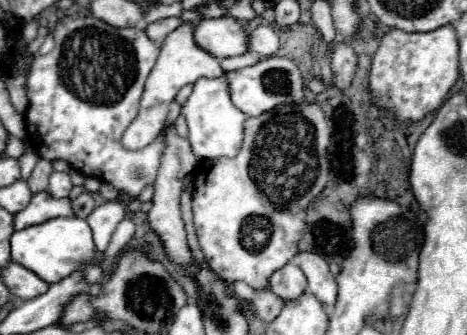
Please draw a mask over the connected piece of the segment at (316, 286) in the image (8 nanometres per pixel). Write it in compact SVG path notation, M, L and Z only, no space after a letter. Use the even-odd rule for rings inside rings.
M298 254L292 262L300 266L308 280L308 290L324 304L334 306L338 298L338 284L332 272L328 270L328 262L320 258L320 254Z

